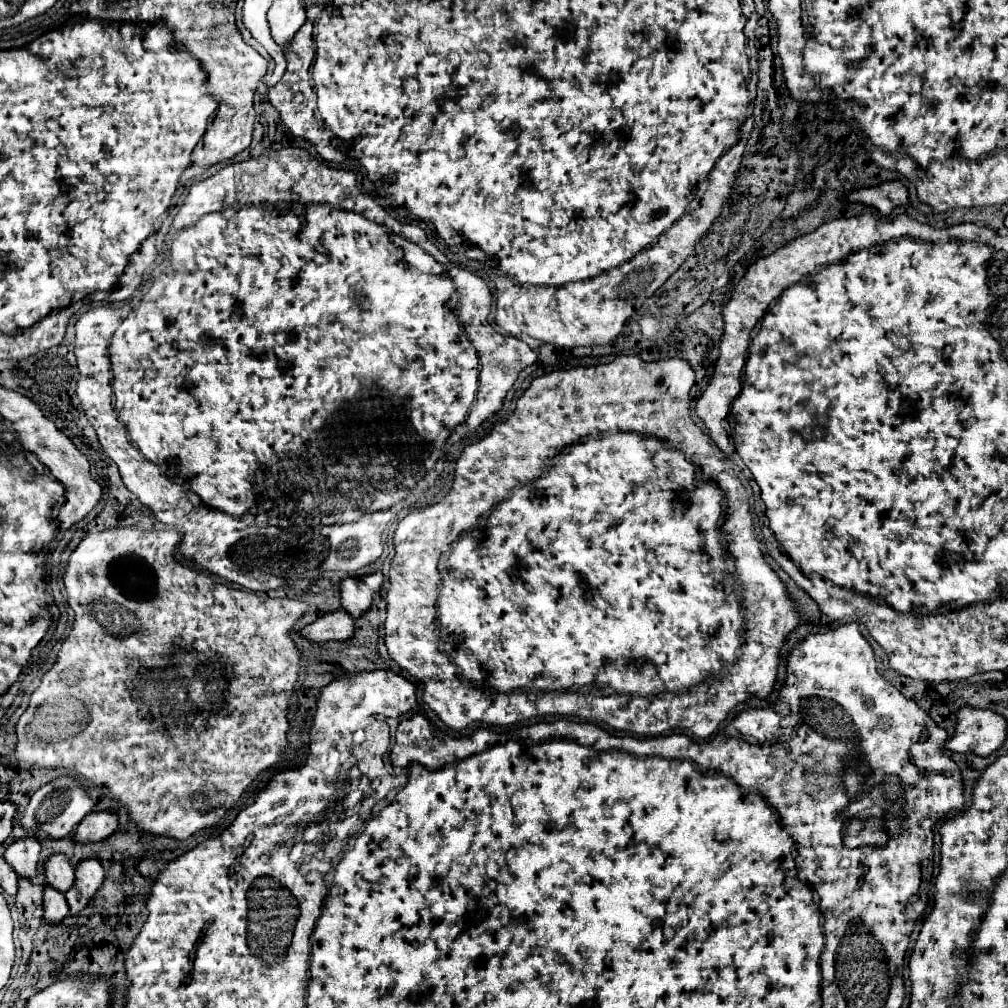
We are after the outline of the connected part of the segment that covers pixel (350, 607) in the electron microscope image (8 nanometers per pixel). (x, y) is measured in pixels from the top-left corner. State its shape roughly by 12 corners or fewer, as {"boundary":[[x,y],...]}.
{"boundary":[[381,572],[341,580],[341,608],[359,618],[371,606]]}

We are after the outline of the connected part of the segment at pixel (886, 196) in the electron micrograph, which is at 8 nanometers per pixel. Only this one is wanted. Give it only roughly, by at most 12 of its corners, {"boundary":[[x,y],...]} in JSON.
{"boundary":[[899,180],[853,190],[845,202],[891,214],[907,204],[907,188]]}

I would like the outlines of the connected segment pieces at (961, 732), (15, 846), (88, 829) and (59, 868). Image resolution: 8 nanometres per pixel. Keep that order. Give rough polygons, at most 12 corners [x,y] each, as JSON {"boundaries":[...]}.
{"boundaries":[[[963,706],[947,748],[993,754],[1007,720],[991,710]],[[37,836],[11,842],[3,858],[23,878],[37,874]],[[113,810],[91,812],[77,826],[75,842],[101,842],[117,830]],[[51,854],[45,866],[47,884],[59,892],[71,888],[75,876],[65,854]]]}

